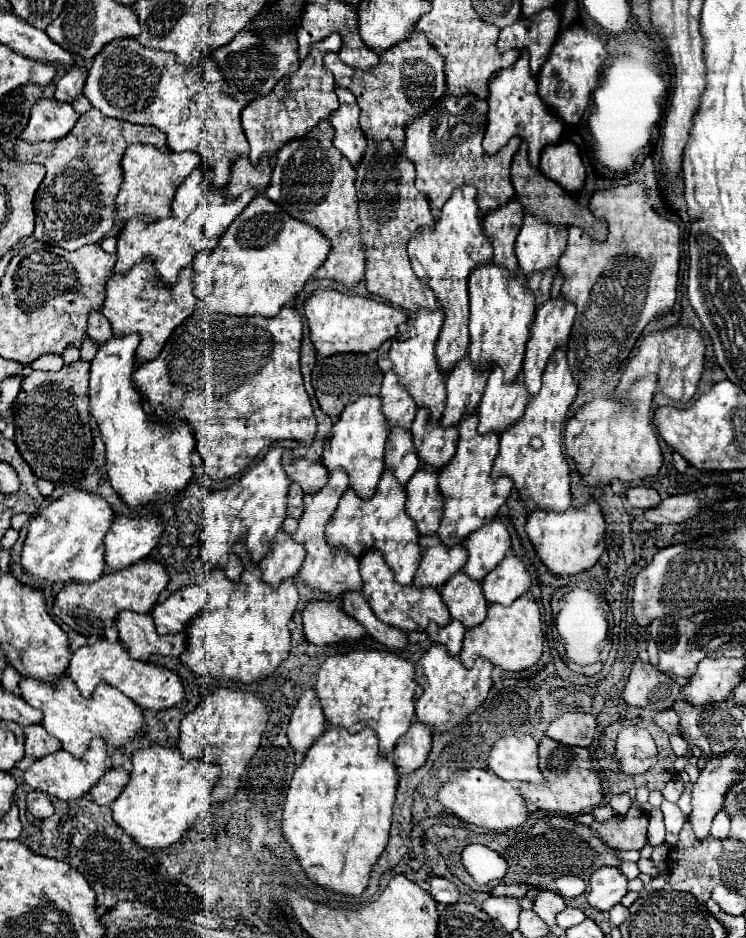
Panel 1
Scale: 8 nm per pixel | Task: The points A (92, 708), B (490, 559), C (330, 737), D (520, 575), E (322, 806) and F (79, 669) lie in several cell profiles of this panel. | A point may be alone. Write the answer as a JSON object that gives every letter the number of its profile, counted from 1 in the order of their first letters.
{"A":1,"B":2,"C":3,"D":4,"E":3,"F":5}

